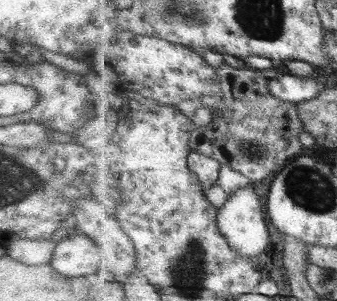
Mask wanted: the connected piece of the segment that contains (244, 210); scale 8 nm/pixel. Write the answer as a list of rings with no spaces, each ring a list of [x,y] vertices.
[[[251,185],[229,193],[229,199],[219,208],[218,223],[223,235],[242,258],[263,257],[262,252],[270,246],[270,230],[264,218],[264,204]]]

